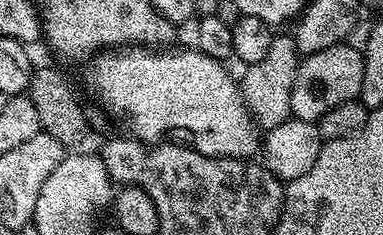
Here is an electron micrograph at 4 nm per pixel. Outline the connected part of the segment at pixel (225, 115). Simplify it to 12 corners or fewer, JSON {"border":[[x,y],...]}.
{"border":[[125,47],[87,87],[130,138],[218,159],[261,131],[220,60]]}

